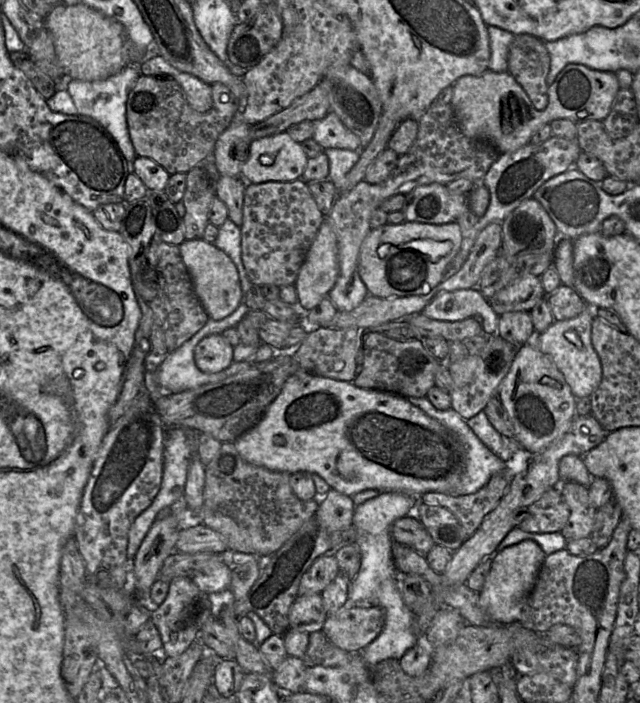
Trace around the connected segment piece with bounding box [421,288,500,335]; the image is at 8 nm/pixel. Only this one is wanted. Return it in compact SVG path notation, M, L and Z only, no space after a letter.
M478 288L444 292L428 304L422 315L437 321L456 322L473 318L481 324L483 333L498 333L499 315L497 315Z

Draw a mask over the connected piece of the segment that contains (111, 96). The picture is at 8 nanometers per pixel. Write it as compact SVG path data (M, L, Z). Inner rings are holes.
M128 65L118 73L99 81L86 82L76 79L69 80L66 89L59 89L46 100L53 112L63 114L81 114L99 122L114 137L126 160L133 162L136 153L131 142L126 120L126 101L129 91L141 76L137 65Z

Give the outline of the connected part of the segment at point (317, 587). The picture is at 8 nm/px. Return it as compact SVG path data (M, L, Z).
M325 554L317 558L303 575L298 596L322 594L324 589L338 576L339 572L340 569L334 554Z

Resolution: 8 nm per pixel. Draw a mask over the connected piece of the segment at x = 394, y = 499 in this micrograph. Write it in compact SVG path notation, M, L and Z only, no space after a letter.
M384 492L362 505L355 506L353 525L357 534L355 543L361 551L361 566L357 576L351 581L349 603L360 607L379 607L385 613L381 633L362 651L368 666L389 658L400 660L422 637L417 628L416 617L405 604L399 589L401 575L393 561L393 541L390 534L393 522L411 515L417 505L417 500L403 493Z

